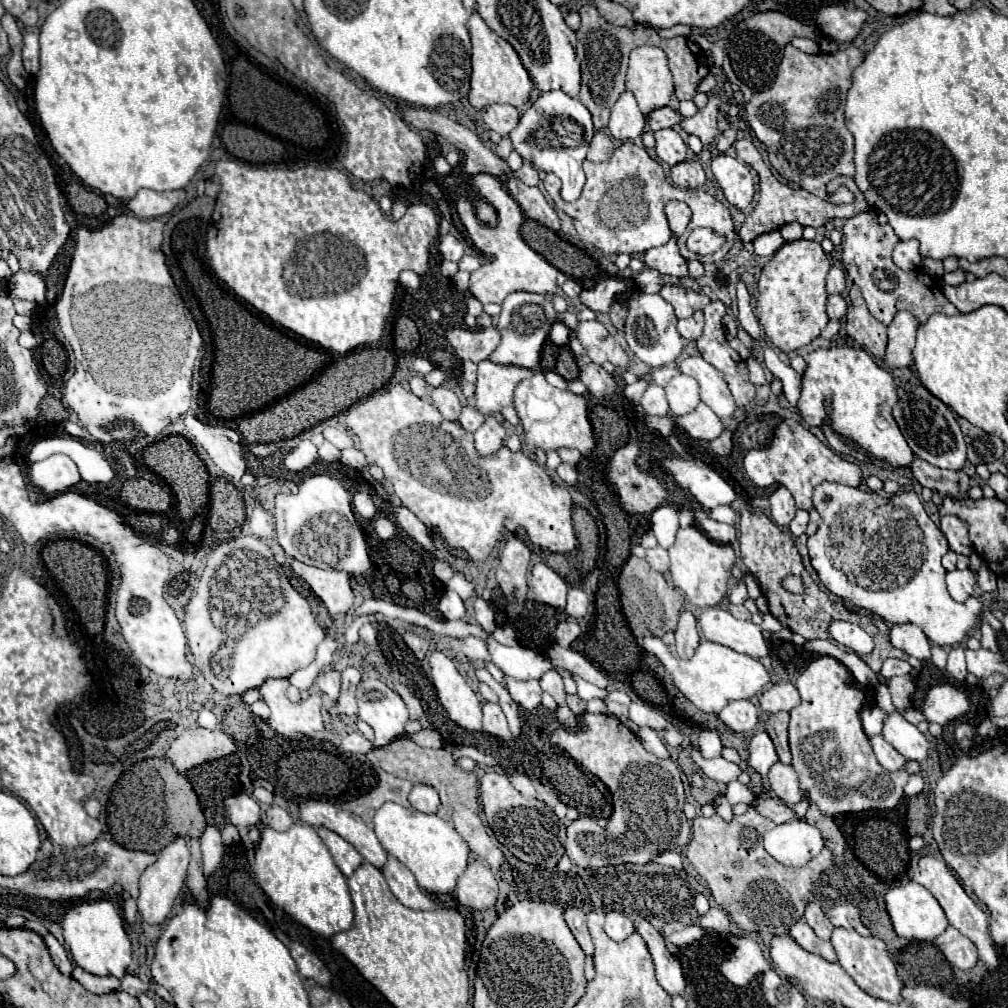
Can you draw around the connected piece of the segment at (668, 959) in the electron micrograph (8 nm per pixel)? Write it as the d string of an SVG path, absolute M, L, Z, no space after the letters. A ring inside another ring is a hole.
M642 920L636 926L636 932L644 938L648 952L654 958L654 966L656 966L656 980L658 984L672 996L672 994L682 994L684 986L686 986L686 978L682 974L682 966L680 962L668 952L662 934L648 922Z

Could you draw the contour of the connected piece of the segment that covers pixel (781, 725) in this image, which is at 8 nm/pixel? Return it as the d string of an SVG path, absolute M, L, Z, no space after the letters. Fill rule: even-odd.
M776 712L776 714L770 714L768 720L764 722L764 730L772 738L772 744L778 752L778 758L784 764L792 762L790 748L788 748L788 720L790 720L788 712Z

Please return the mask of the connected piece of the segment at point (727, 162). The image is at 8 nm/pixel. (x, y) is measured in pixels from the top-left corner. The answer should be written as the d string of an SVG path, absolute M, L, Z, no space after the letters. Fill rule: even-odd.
M728 154L714 156L710 162L710 168L716 182L724 190L724 196L728 198L728 202L744 210L754 196L754 180L750 176L750 170L734 156L728 156Z

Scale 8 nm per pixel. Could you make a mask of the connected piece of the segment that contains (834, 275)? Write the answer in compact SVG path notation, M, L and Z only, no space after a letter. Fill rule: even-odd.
M832 266L830 272L828 272L828 280L826 280L826 288L828 288L828 294L842 294L844 288L846 288L846 276L840 268Z

